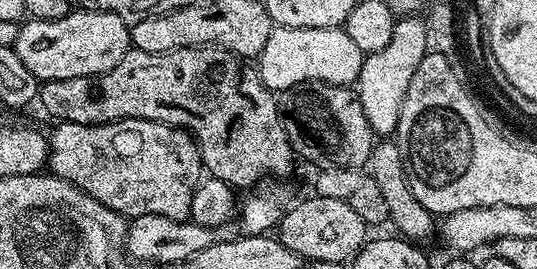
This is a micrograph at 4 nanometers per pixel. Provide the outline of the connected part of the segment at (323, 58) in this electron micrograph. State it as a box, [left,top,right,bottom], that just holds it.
[257,27,364,94]

